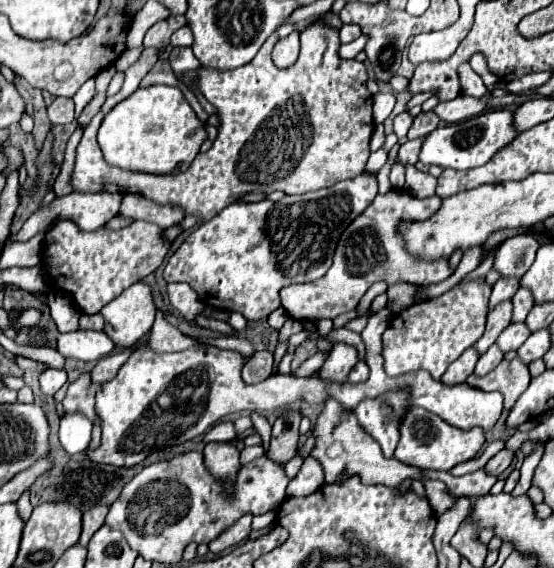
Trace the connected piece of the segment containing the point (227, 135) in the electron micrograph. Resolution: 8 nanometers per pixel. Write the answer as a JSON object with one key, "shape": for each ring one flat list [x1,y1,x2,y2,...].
{"shape":[[323,19,311,21,301,31,301,53,299,53,299,59,289,69,277,69,271,61,271,49,277,43,277,39,279,37,275,33,263,43,263,47,255,55,255,65,253,61,249,61,247,65,225,73,211,71,205,67,199,69,199,75,197,75,201,77,201,81,197,81,199,91,217,109,220,125,217,127,217,137,211,149,205,153,199,153,185,173,163,177,163,175,121,171,107,165,103,161,99,143,97,143,97,129,101,125,103,113,97,113,91,119,91,125,87,125,87,129,83,131,81,143,77,147,77,159,71,175,73,191,137,193,155,201,157,205,175,205,183,209,185,215,195,215,201,225,211,217,215,217,223,207,231,205,233,199,241,199,247,193,269,195,273,191,285,191,287,195,303,195,361,175,369,159,369,139,373,133,373,117,371,117,373,97,365,89,365,81,367,81,365,65,355,59,339,57,339,47,341,47,339,31,327,25]]}

